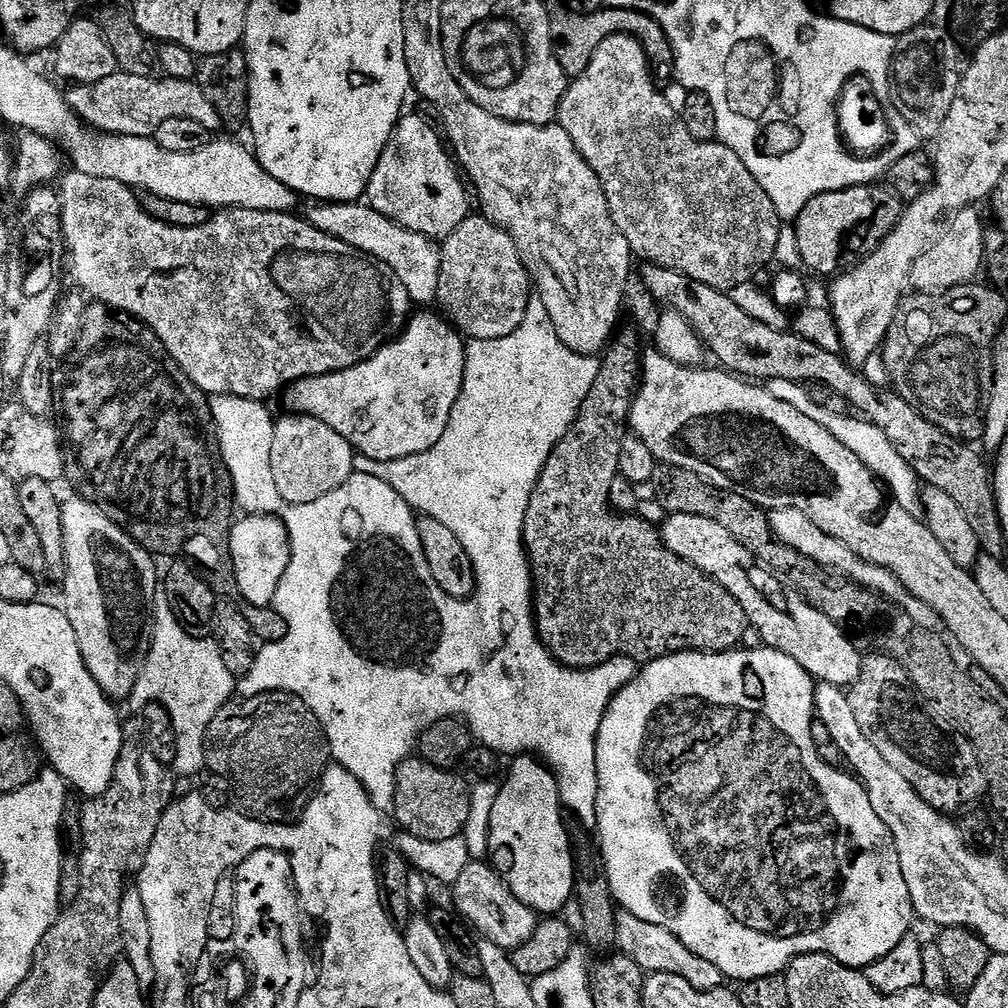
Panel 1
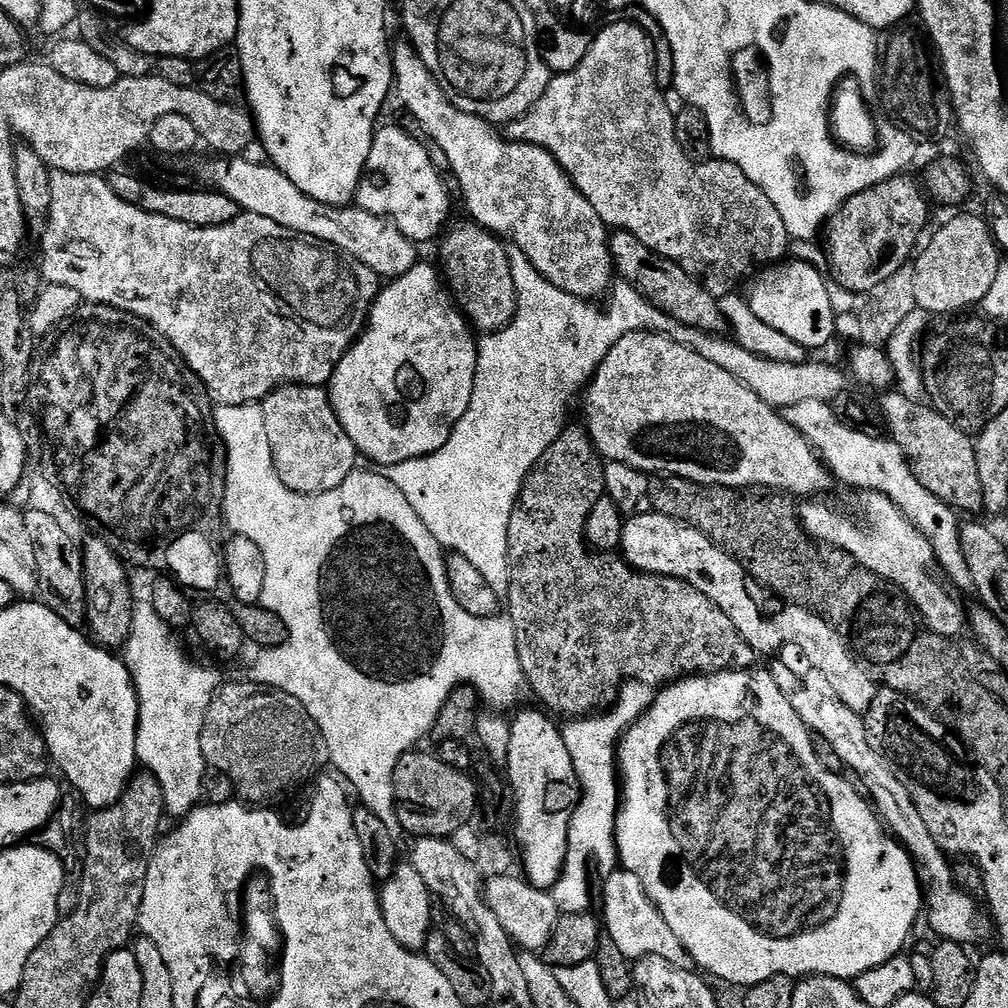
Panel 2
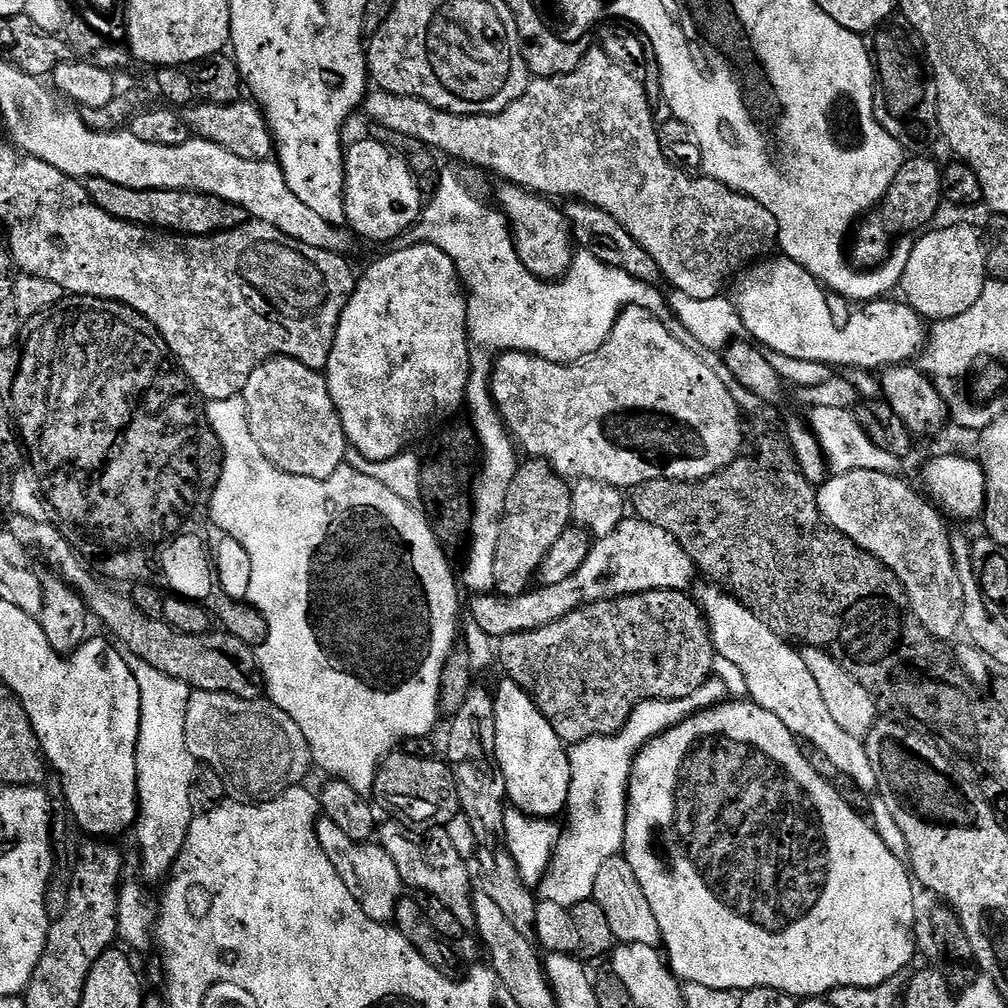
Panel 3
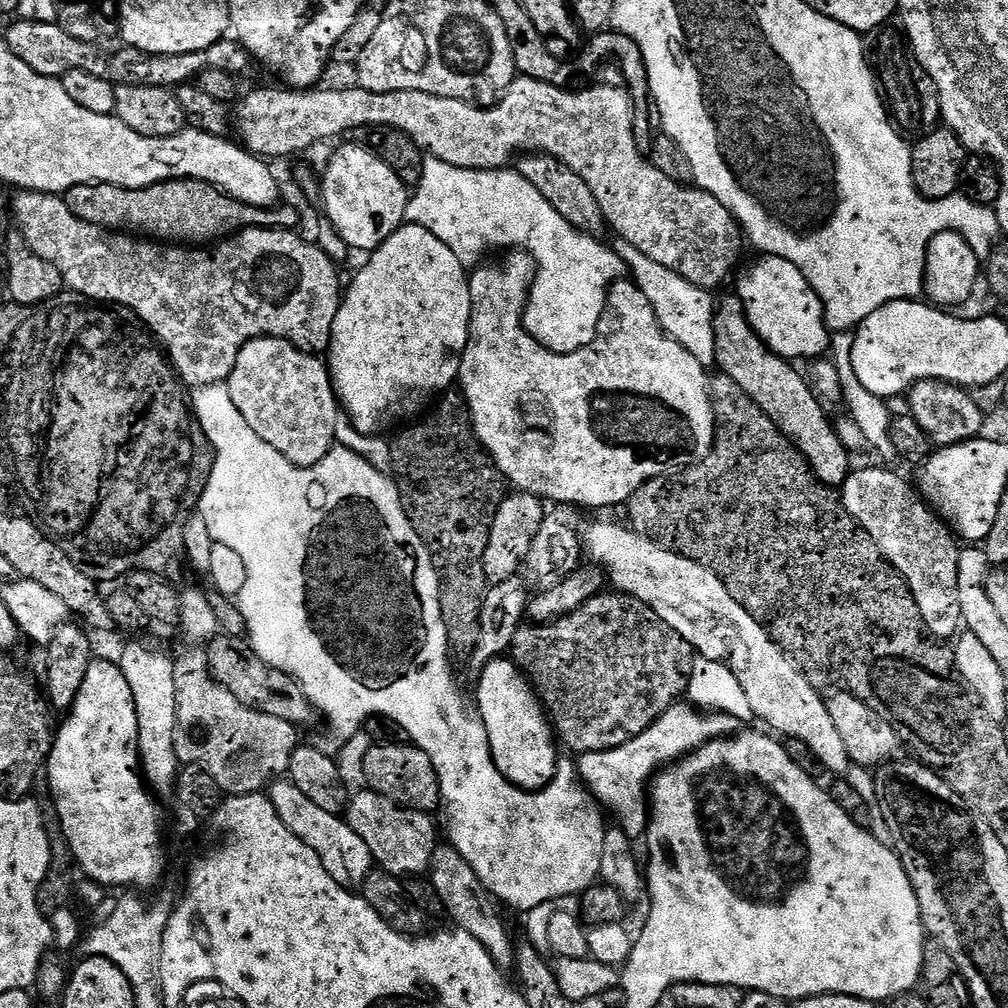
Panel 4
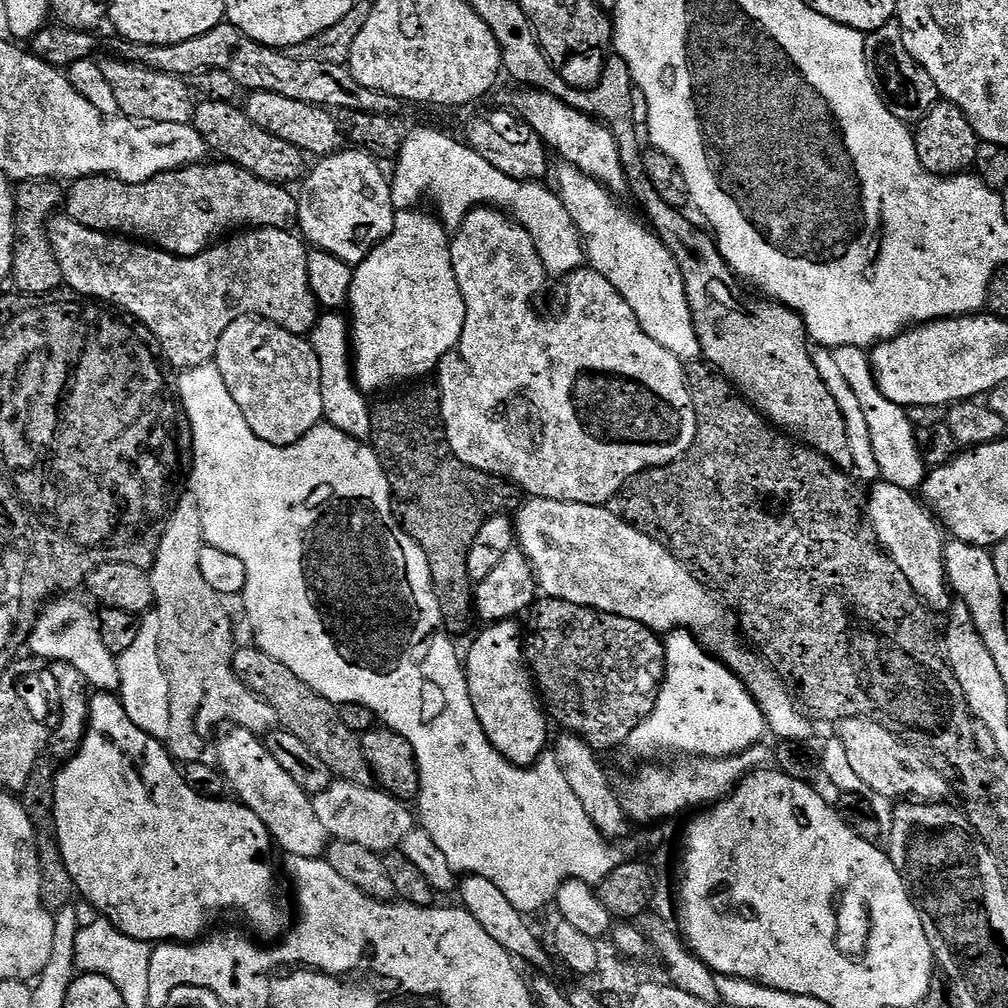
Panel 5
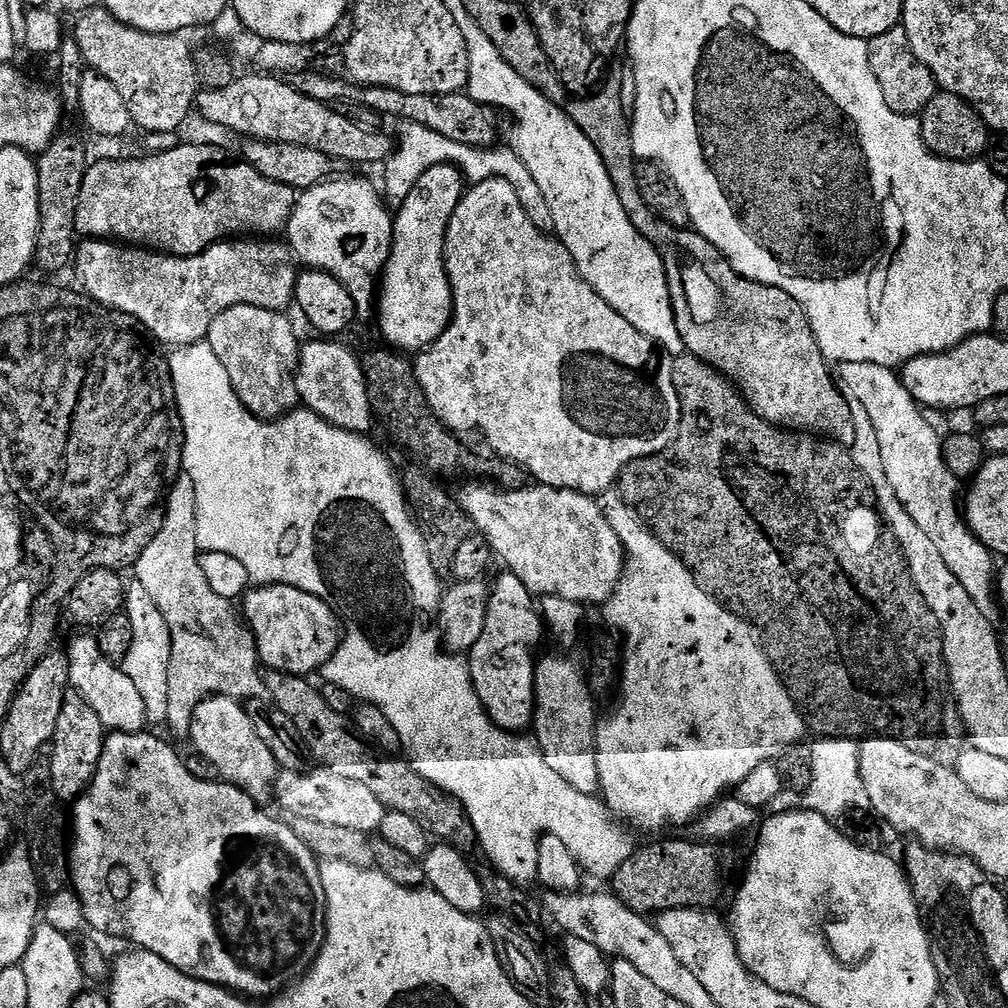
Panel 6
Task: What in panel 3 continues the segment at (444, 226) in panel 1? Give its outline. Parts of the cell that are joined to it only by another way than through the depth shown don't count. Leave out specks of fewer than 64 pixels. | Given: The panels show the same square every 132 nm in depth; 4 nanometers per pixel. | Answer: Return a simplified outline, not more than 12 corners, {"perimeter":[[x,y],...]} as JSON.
{"perimeter":[[375,138],[344,153],[347,227],[403,237],[420,218],[420,183]]}

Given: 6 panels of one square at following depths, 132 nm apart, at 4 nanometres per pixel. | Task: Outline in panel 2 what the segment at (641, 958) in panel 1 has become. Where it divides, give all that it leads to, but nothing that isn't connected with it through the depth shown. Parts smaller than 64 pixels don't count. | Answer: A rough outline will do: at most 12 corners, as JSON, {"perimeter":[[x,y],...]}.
{"perimeter":[[634,874],[603,881],[606,936],[632,962],[686,953]]}

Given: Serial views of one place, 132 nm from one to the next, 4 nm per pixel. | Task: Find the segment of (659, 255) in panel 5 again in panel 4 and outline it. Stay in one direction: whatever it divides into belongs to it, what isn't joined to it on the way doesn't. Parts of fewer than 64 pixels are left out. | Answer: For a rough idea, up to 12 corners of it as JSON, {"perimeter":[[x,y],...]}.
{"perimeter":[[636,248],[622,259],[671,340],[716,364],[713,293]]}

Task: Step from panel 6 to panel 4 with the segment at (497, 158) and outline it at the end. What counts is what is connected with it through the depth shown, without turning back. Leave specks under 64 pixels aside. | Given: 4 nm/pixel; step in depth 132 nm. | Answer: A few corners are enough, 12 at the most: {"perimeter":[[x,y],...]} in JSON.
{"perimeter":[[425,159],[404,219],[465,266],[540,256],[524,327],[596,340],[618,251],[519,171]]}

